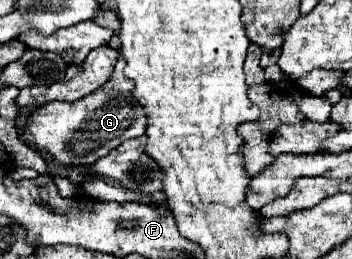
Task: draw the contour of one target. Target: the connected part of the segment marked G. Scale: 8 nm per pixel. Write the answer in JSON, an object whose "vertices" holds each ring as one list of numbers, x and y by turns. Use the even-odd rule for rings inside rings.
{"vertices":[[121,49,117,53,119,57,117,57,115,71,105,85,101,85,91,95,73,103,53,101,53,103,37,107,31,115,27,115,21,141,25,141,27,145,33,145,39,151,49,153,61,165,75,167,75,165,91,165,97,159,105,157,123,141,141,137,147,125,145,109,141,109,139,101,131,93,133,81,129,81,123,73,125,57]]}

